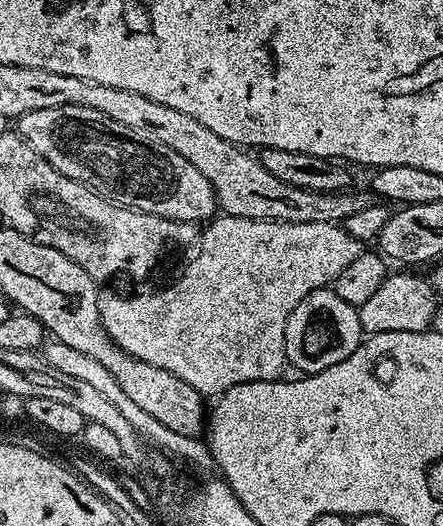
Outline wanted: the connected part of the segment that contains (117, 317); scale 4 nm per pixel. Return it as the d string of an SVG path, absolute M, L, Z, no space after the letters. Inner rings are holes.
M227 213L214 217L200 231L197 248L197 255L186 264L185 271L170 286L165 286L162 290L155 291L154 294L137 294L134 298L124 298L123 295L116 294L113 290L105 290L109 288L101 288L97 291L97 303L103 328L120 350L147 364L155 364L155 368L163 368L167 372L179 376L179 380L187 380L187 384L191 384L191 388L195 388L203 396L210 396L209 394L220 396L227 393L233 386L248 382L278 381L287 363L285 356L287 316L291 316L291 312L295 312L295 304L299 304L299 300L303 300L303 296L316 290L332 287L336 283L337 277L343 272L343 268L347 268L347 264L351 264L355 260L355 256L363 253L363 244L355 236L346 232L344 225L335 222L268 222L254 218L240 218Z

